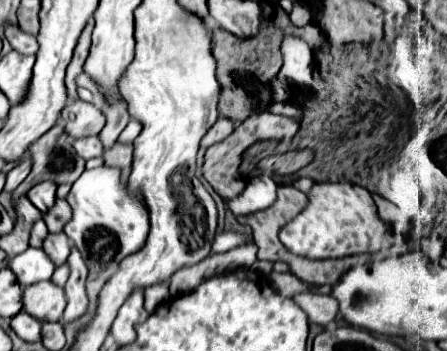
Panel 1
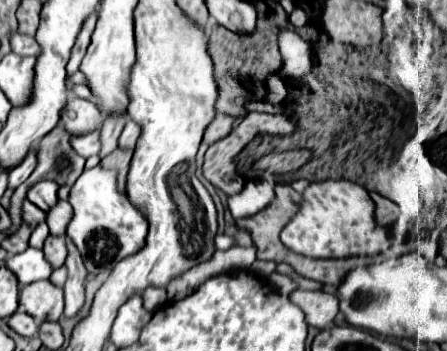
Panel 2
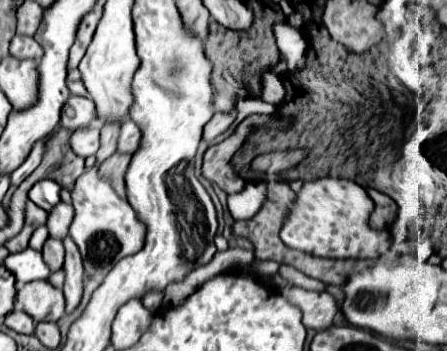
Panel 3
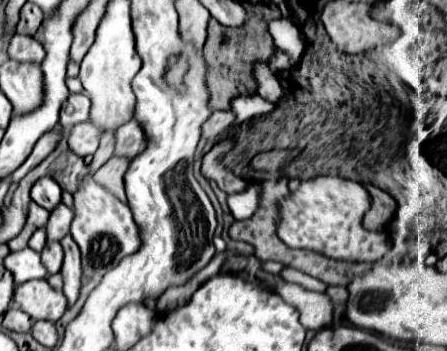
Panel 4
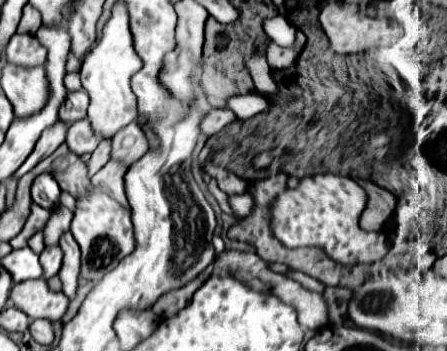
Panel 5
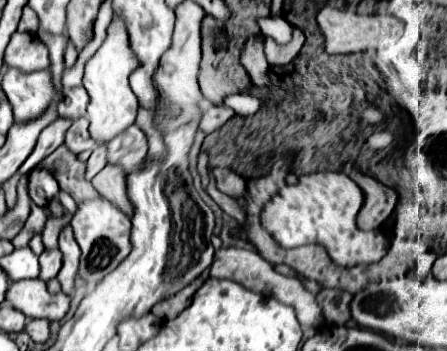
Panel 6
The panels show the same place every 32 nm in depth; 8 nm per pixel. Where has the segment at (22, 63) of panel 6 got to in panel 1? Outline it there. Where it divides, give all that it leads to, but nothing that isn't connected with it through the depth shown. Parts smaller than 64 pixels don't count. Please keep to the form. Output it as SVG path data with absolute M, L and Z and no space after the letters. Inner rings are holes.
M4 24L4 34L6 40L12 44L12 48L20 54L36 54L38 52L38 40L34 34L24 32L22 28L18 28L18 24Z

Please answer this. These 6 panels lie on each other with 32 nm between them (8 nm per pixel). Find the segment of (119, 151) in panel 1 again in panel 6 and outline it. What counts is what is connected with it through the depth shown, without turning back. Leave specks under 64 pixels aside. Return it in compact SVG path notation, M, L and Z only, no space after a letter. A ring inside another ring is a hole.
M106 164L106 168L100 170L92 178L92 186L102 196L106 196L114 204L118 204L122 208L122 212L126 212L128 216L132 216L132 204L130 204L130 200L126 196L126 172L120 166Z

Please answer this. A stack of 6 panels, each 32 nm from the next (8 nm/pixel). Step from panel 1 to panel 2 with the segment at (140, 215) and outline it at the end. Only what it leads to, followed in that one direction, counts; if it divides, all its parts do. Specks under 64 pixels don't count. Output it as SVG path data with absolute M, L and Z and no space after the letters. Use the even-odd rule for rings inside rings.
M100 166L84 170L72 186L68 202L74 208L74 216L66 228L66 236L80 250L90 274L100 274L112 268L114 262L120 262L122 258L136 254L144 246L148 234L148 220L128 200L128 196L118 190L116 172L104 170Z

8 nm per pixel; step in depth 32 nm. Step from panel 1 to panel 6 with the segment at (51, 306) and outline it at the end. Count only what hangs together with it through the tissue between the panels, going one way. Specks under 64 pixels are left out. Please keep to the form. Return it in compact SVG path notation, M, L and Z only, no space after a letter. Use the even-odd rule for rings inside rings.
M20 280L12 282L6 294L6 300L28 318L46 318L46 320L62 320L70 306L70 296L58 292L50 294L46 282L36 280Z

